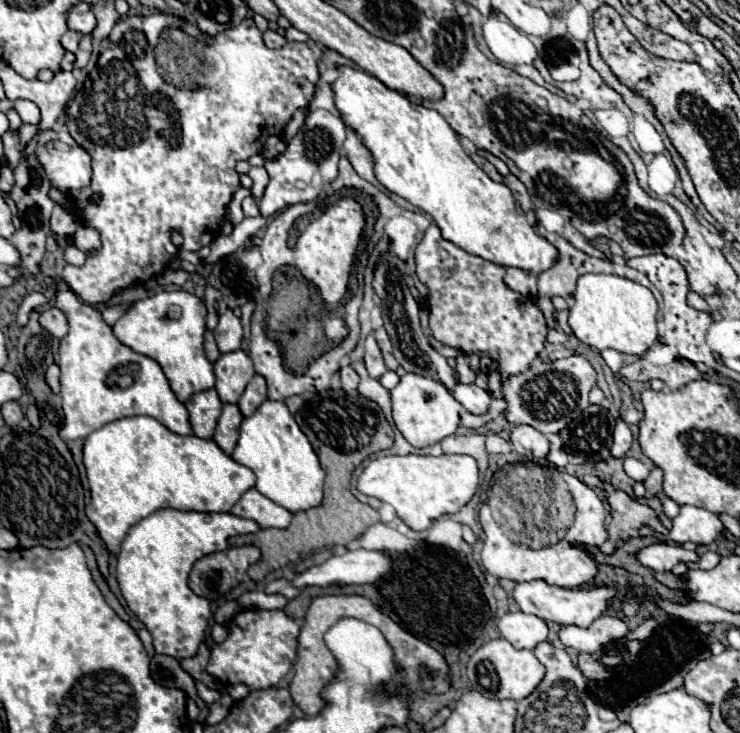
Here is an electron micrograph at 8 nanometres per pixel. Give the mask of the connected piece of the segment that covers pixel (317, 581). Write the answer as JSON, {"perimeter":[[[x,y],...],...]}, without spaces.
{"perimeter":[[[346,549],[340,555],[330,557],[322,565],[314,565],[290,581],[296,589],[306,585],[362,585],[362,583],[376,583],[386,571],[390,571],[390,563],[394,559],[380,551],[368,549]]]}

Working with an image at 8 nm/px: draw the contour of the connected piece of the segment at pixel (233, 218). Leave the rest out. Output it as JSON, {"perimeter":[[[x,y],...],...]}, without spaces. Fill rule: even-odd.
{"perimeter":[[[240,186],[234,193],[227,211],[227,219],[232,223],[232,225],[238,225],[242,219],[244,219],[244,213],[241,208],[241,203],[245,197],[250,195],[249,189]]]}

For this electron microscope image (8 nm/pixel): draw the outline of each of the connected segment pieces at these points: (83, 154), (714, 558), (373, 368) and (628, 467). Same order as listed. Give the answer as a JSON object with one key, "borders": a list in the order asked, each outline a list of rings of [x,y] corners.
{"borders":[[[[44,131],[36,137],[38,141],[38,159],[42,167],[46,167],[46,173],[50,175],[50,183],[58,189],[70,191],[70,189],[82,189],[90,185],[92,177],[92,157],[88,155],[86,149],[82,149],[66,131]]],[[[706,551],[696,563],[690,563],[688,567],[694,567],[694,569],[712,569],[712,567],[718,565],[718,559],[720,559],[718,553],[714,553],[714,551]]],[[[372,335],[366,337],[366,353],[364,353],[364,361],[366,361],[366,369],[370,373],[370,377],[378,379],[382,377],[388,369],[384,365],[384,359],[382,359],[382,353],[380,353],[380,347],[376,343],[376,339]]],[[[624,459],[624,471],[636,481],[644,481],[648,477],[648,473],[650,473],[650,469],[638,459]]]]}

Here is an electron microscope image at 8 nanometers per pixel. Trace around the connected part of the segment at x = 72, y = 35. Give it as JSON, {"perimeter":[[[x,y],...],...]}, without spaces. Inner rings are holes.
{"perimeter":[[[68,29],[68,31],[64,33],[64,37],[62,37],[62,45],[64,45],[64,49],[68,49],[68,51],[76,53],[80,37],[82,37],[82,35],[80,35],[78,31],[72,31],[72,29]]]}

